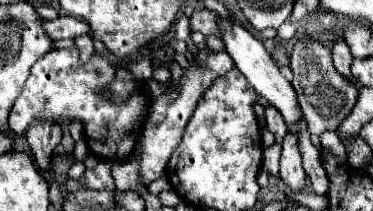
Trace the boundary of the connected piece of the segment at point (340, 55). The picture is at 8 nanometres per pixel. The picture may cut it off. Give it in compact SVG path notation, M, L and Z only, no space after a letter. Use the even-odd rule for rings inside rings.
M344 39L334 41L332 57L334 57L334 67L336 67L342 75L348 75L348 77L350 77L350 63L352 63L352 55L350 55L350 49L346 47Z

